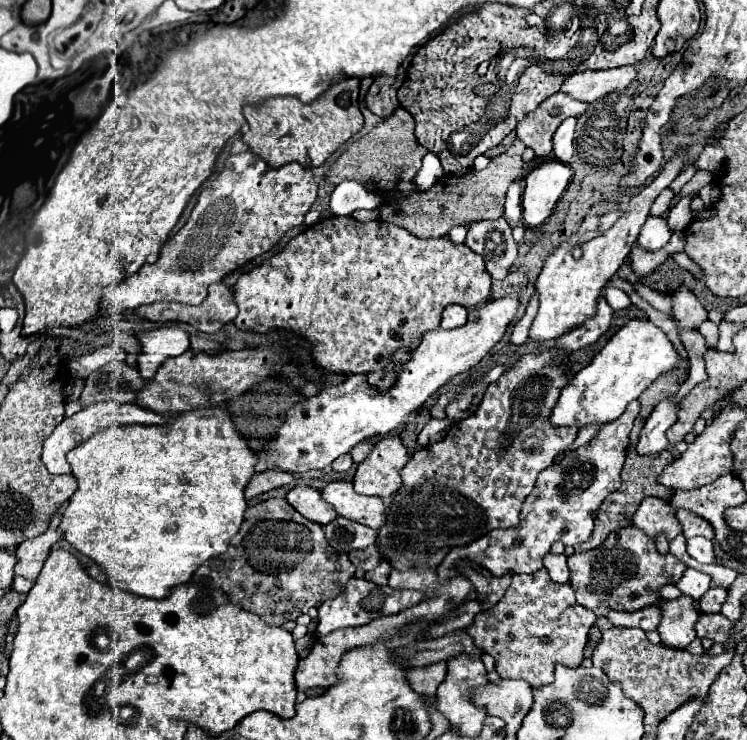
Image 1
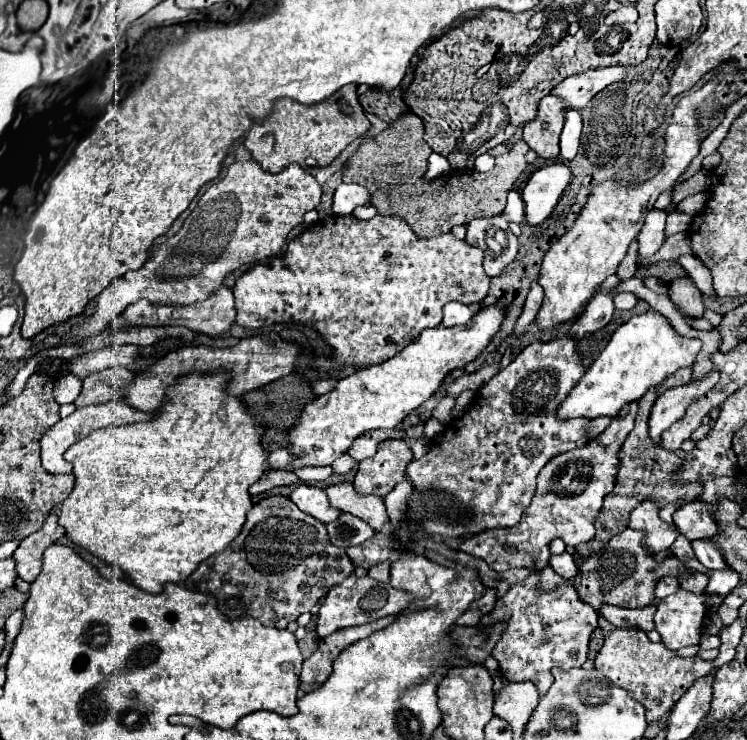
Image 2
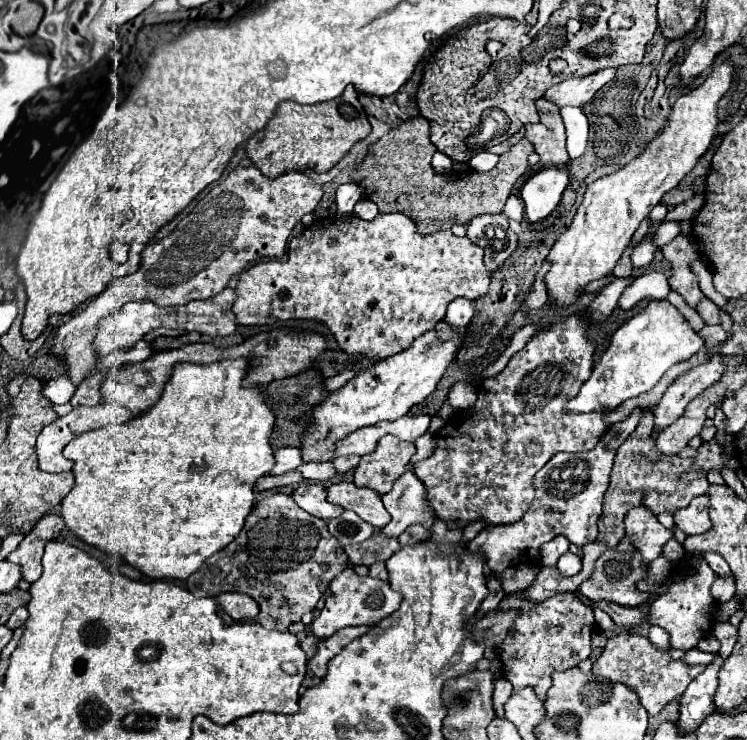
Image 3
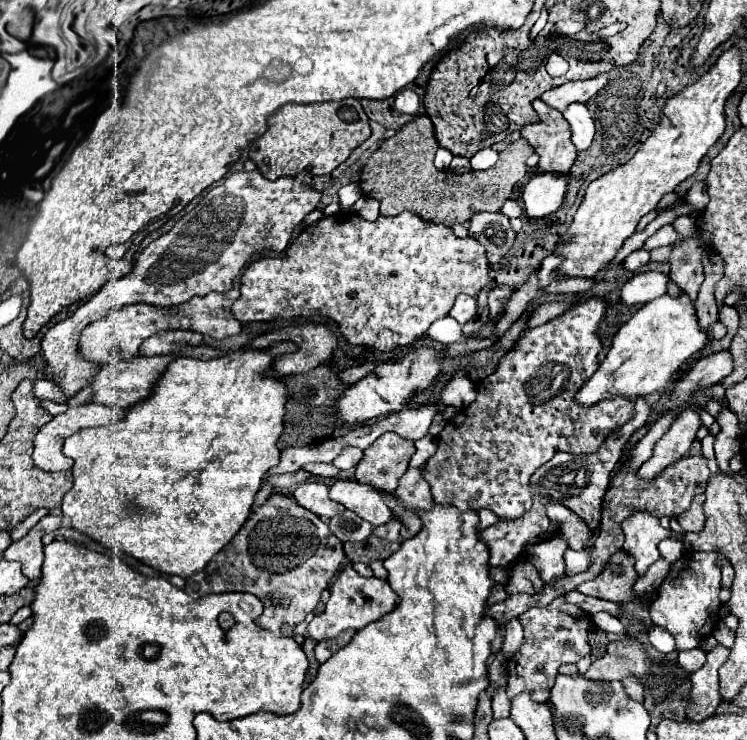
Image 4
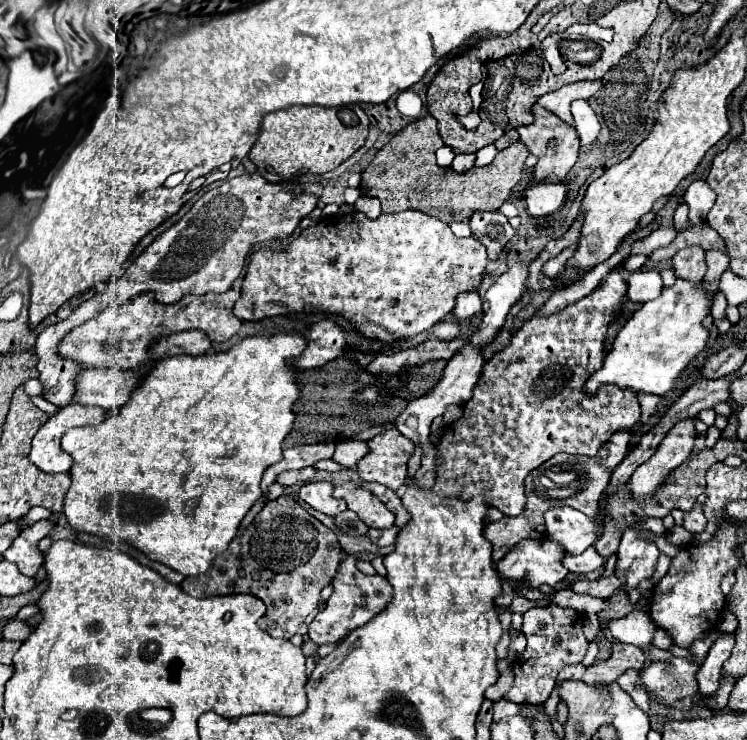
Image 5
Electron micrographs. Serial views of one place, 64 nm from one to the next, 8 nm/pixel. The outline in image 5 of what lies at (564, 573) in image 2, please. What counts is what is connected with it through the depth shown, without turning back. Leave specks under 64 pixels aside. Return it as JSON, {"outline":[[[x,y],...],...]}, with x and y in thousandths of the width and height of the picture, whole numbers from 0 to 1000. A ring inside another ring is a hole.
{"outline":[[[795,738],[784,741],[779,749],[766,749],[766,751],[758,749],[758,754],[755,754],[755,765],[771,776],[793,773],[793,770],[803,768],[806,762],[809,762],[809,754],[803,754],[803,749],[798,749]]]}

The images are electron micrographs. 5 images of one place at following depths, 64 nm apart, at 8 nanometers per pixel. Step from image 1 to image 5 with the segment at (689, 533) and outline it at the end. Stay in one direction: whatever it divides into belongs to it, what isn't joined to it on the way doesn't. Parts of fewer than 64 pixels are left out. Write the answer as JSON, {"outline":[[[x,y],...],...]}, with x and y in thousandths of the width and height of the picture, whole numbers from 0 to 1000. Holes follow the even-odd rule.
{"outline":[[[940,668],[937,673],[932,673],[929,686],[926,686],[924,692],[916,695],[916,708],[913,708],[913,711],[916,711],[921,719],[926,719],[926,722],[940,719],[942,711],[945,711],[945,700],[942,700],[942,692],[940,692],[940,681],[942,681],[942,676],[945,676],[945,670]]]}

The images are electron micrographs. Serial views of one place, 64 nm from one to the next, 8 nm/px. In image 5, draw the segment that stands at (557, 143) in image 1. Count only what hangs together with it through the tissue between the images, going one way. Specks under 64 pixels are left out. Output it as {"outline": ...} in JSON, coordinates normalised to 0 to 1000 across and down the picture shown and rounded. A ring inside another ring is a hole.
{"outline":[[[771,135],[771,138],[766,138],[763,151],[768,159],[768,173],[774,178],[776,195],[779,197],[793,195],[798,189],[798,184],[803,181],[803,165],[801,165],[795,149],[787,143],[784,135]]]}

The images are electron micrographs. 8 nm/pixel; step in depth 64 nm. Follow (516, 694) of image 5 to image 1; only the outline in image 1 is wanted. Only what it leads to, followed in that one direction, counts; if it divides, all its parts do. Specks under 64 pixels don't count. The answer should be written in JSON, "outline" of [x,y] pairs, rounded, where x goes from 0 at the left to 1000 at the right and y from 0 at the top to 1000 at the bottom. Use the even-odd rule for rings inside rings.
{"outline":[[[723,768],[712,776],[685,778],[685,786],[675,800],[672,811],[656,824],[637,830],[632,846],[627,846],[624,854],[632,859],[637,876],[643,876],[645,881],[656,884],[664,892],[664,908],[669,916],[704,919],[712,930],[718,930],[728,922],[739,922],[739,905],[744,895],[755,895],[758,900],[779,897],[787,851],[795,841],[798,841],[795,827],[787,827],[782,819],[771,814],[771,805],[763,789],[742,789],[734,778],[734,770]]]}

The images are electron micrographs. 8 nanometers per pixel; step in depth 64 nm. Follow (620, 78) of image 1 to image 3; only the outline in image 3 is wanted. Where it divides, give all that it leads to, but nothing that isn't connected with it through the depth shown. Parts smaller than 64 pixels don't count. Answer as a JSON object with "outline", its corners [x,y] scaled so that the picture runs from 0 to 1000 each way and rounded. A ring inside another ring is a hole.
{"outline":[[[809,92],[782,105],[760,105],[731,124],[731,132],[744,143],[782,143],[793,130],[825,103],[825,92]]]}

